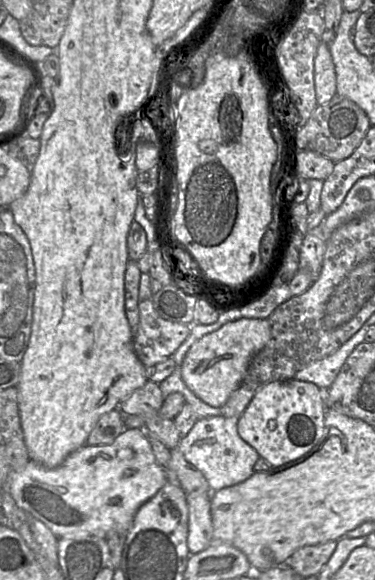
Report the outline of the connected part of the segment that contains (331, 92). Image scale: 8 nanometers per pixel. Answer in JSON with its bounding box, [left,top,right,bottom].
[314,44,336,105]

